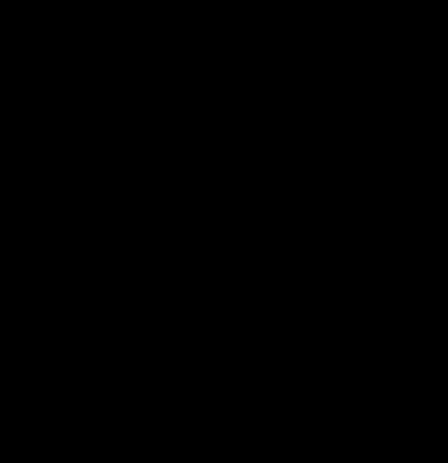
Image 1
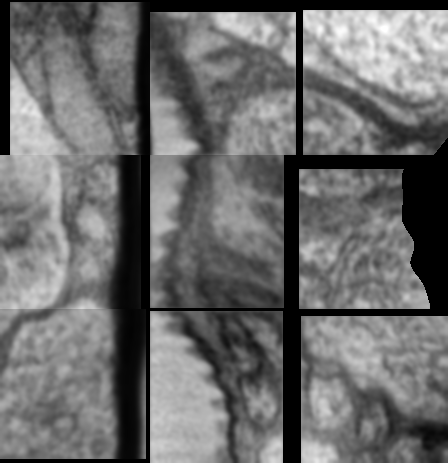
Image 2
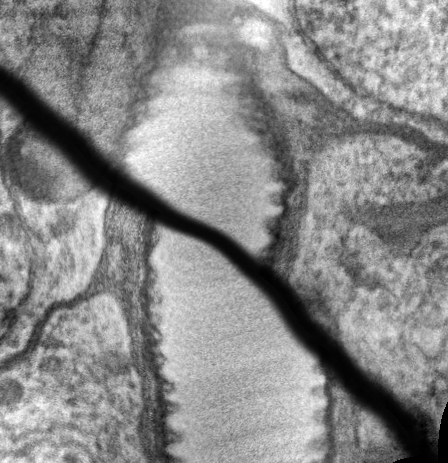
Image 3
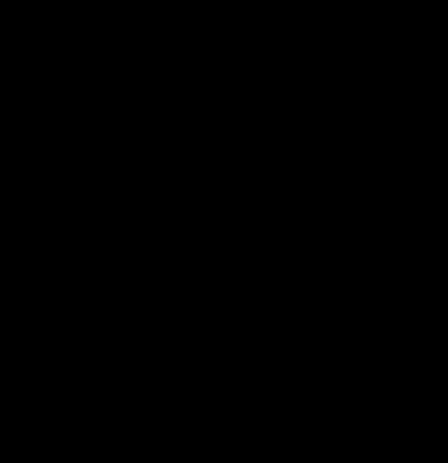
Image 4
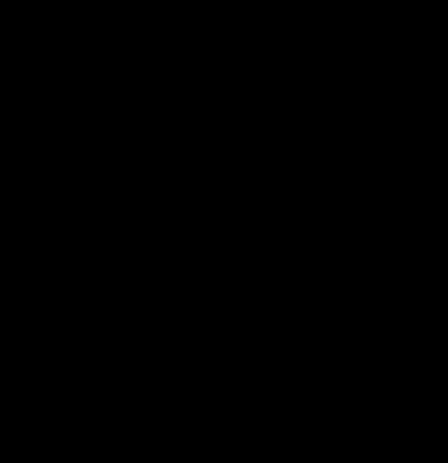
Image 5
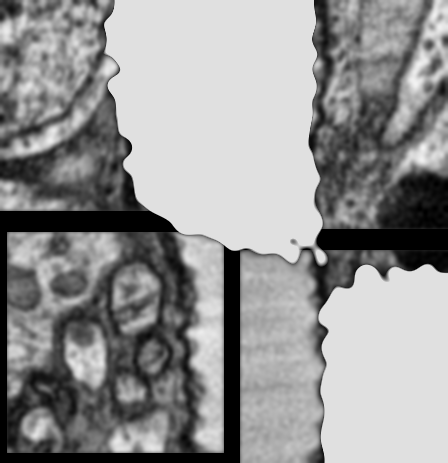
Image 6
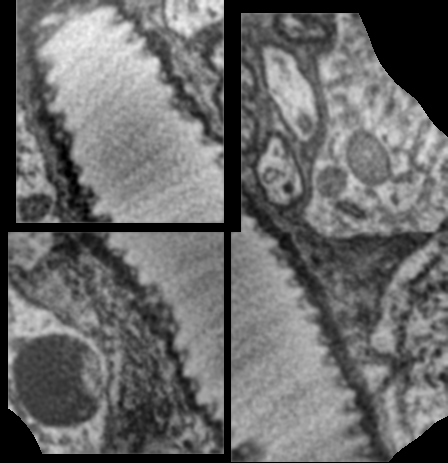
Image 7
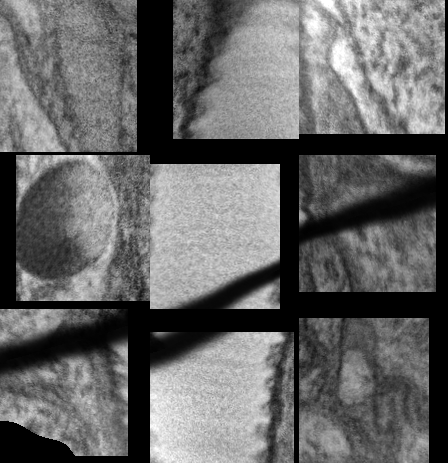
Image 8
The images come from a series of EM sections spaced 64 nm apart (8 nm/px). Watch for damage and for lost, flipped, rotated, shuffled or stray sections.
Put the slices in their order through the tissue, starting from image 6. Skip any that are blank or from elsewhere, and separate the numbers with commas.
6, 7, 8, 3, 2

